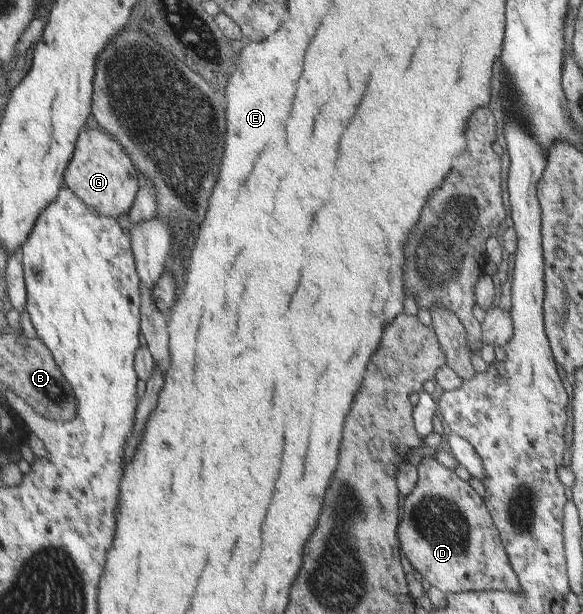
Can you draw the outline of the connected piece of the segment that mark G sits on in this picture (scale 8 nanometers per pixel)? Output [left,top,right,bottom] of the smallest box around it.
[65,128,141,218]

